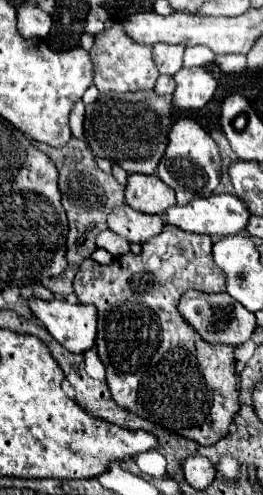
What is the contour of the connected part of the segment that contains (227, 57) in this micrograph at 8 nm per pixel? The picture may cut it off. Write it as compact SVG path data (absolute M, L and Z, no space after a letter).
M224 54L224 56L216 56L216 64L224 72L242 72L246 68L246 56L244 54Z

